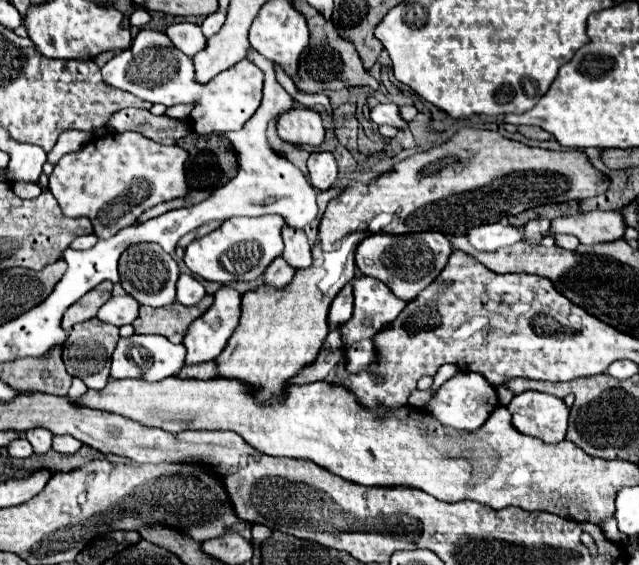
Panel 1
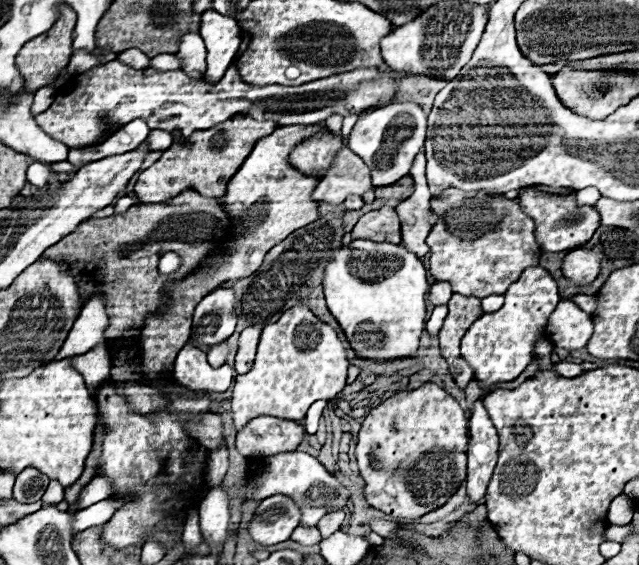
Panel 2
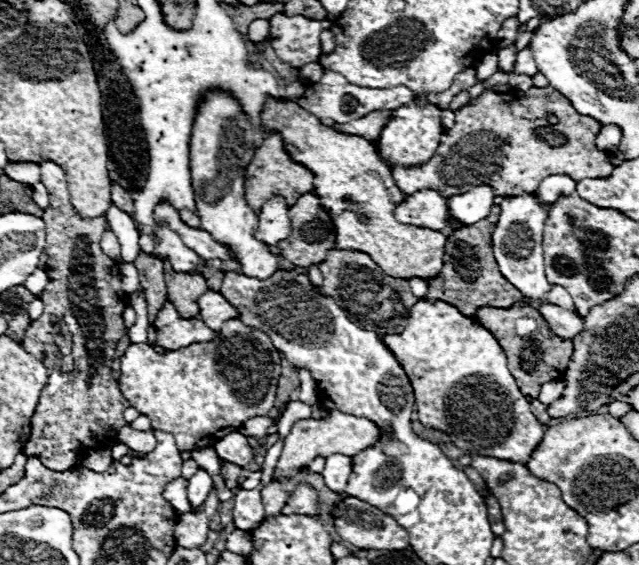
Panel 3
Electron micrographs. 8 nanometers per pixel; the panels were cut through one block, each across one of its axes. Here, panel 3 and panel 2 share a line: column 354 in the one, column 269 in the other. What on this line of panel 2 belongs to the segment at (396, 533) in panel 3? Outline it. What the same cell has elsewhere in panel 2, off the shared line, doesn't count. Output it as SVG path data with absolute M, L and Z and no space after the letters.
M272 496L262 500L246 522L246 530L254 542L272 546L290 538L300 522L300 510L288 496Z

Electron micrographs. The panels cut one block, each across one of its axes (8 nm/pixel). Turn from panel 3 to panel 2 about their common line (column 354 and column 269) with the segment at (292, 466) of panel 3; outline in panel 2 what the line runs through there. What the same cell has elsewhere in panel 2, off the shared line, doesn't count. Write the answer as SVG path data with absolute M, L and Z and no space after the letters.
M258 416L236 436L236 448L244 456L270 456L292 452L304 440L304 426L294 420Z

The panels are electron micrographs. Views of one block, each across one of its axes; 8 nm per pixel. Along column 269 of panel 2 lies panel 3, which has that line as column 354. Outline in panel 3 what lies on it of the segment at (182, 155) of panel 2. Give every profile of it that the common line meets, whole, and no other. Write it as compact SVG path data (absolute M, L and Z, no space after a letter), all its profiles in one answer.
M370 112L370 116L364 116L362 120L354 120L354 124L334 124L332 128L346 134L362 136L378 150L378 136L382 132L382 126L386 126L390 118L392 118L392 112Z

